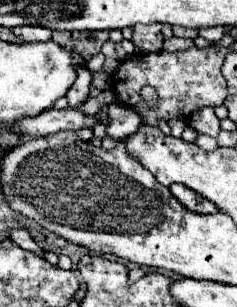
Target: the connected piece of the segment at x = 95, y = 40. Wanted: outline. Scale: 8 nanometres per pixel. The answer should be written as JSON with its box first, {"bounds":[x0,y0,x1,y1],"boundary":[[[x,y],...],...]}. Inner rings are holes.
{"bounds":[52,31,108,61],"boundary":[[[52,31],[52,41],[62,45],[68,51],[80,53],[86,61],[90,61],[92,55],[100,53],[102,43],[108,41],[108,31],[92,31],[92,33],[60,33]]]}

